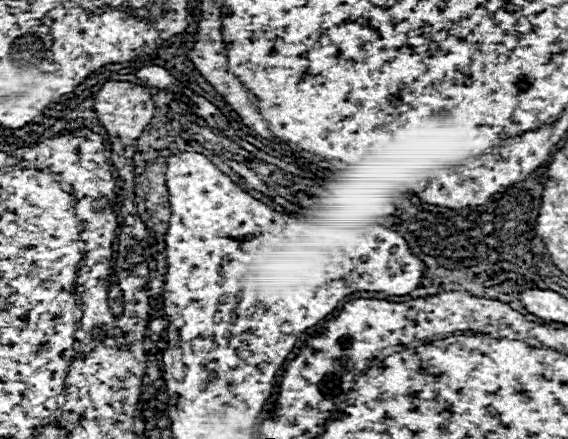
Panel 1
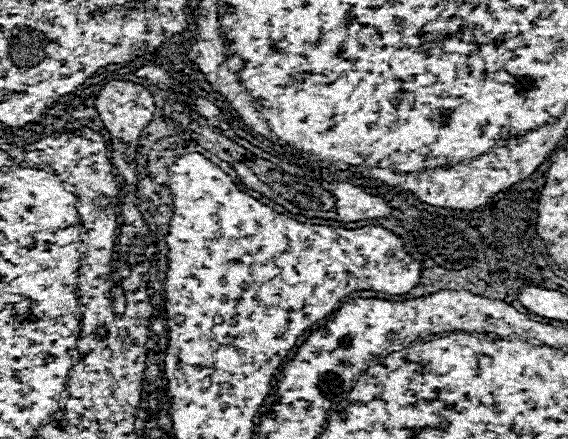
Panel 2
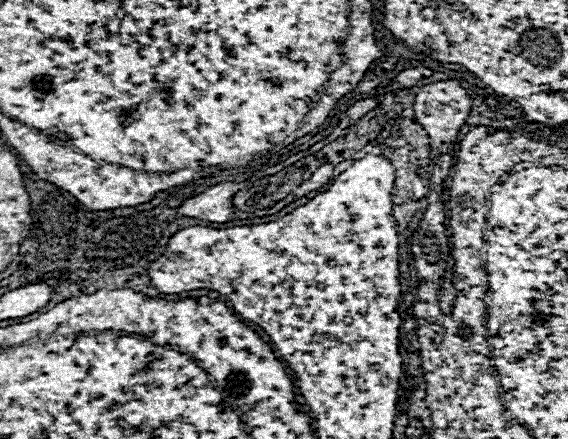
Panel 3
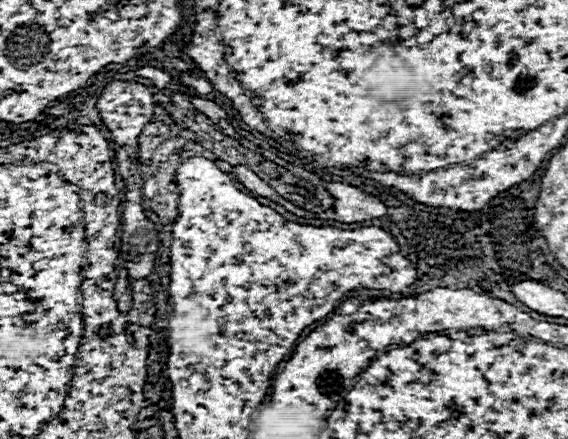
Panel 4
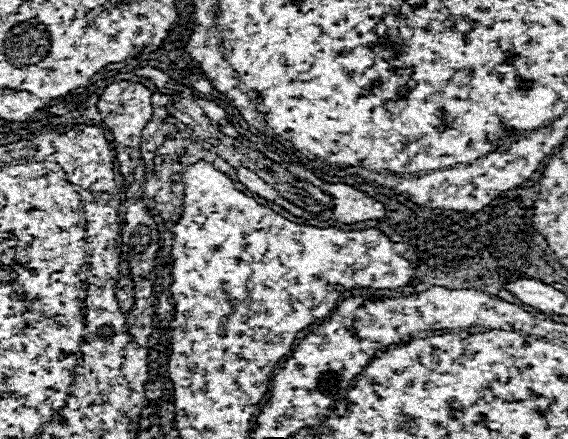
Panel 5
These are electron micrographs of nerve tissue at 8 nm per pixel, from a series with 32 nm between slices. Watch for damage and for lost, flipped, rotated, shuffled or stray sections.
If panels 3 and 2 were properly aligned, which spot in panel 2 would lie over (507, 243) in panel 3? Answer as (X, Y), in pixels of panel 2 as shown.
(60, 243)

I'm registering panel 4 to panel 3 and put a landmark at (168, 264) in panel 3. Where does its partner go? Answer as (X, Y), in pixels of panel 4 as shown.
(399, 264)

